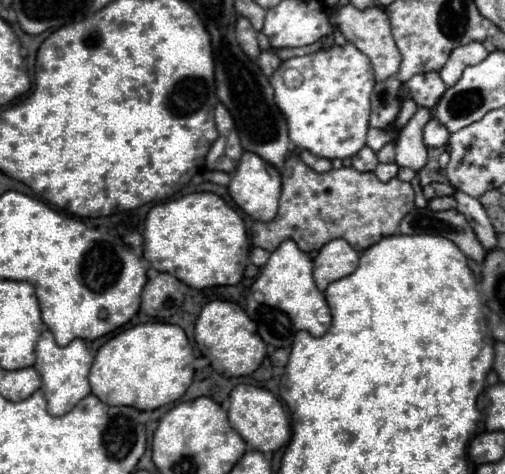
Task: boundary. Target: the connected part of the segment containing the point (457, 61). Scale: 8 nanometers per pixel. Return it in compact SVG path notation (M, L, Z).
M470 42L470 44L466 44L466 46L456 48L456 50L450 54L450 58L448 58L448 62L444 64L444 68L440 70L440 76L442 76L444 84L446 84L446 86L456 84L456 82L460 80L464 68L474 66L474 64L480 64L480 60L484 60L486 56L488 56L488 52L486 52L486 48L484 48L482 42Z

